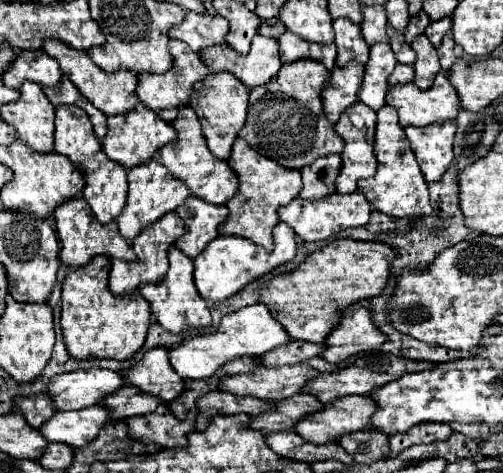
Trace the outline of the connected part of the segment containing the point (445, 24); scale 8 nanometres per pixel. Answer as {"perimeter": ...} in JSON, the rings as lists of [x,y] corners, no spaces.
{"perimeter":[[[443,17],[441,21],[433,21],[433,23],[425,29],[425,35],[427,35],[427,39],[429,39],[435,47],[439,47],[439,45],[441,45],[441,39],[443,39],[449,31],[451,31],[451,19],[449,19],[449,17]]]}

